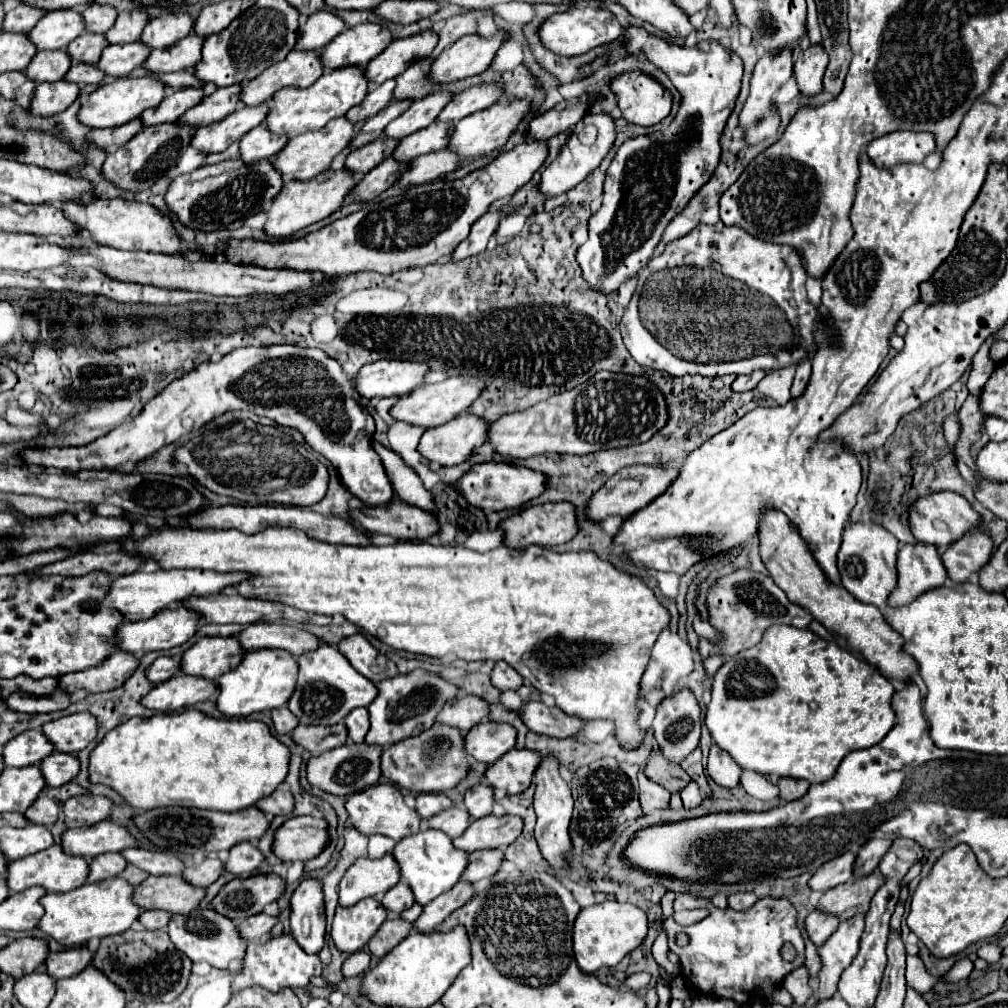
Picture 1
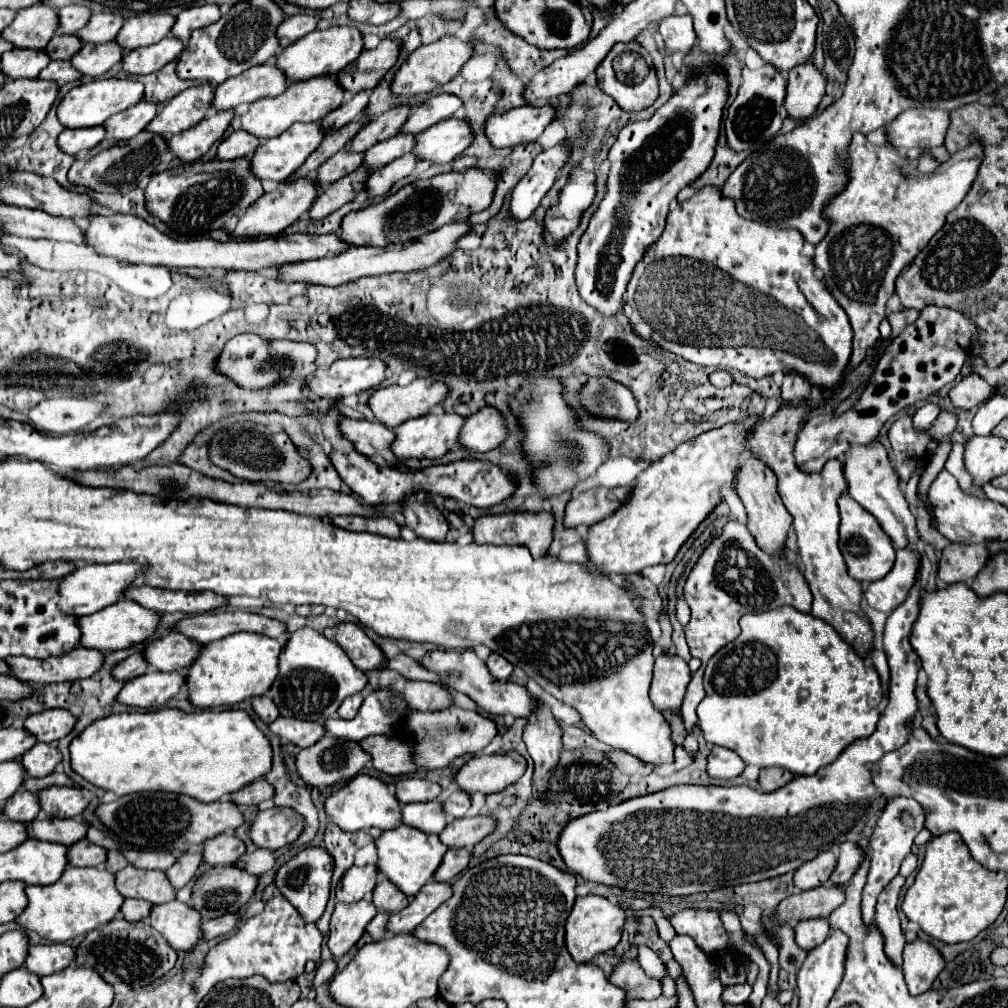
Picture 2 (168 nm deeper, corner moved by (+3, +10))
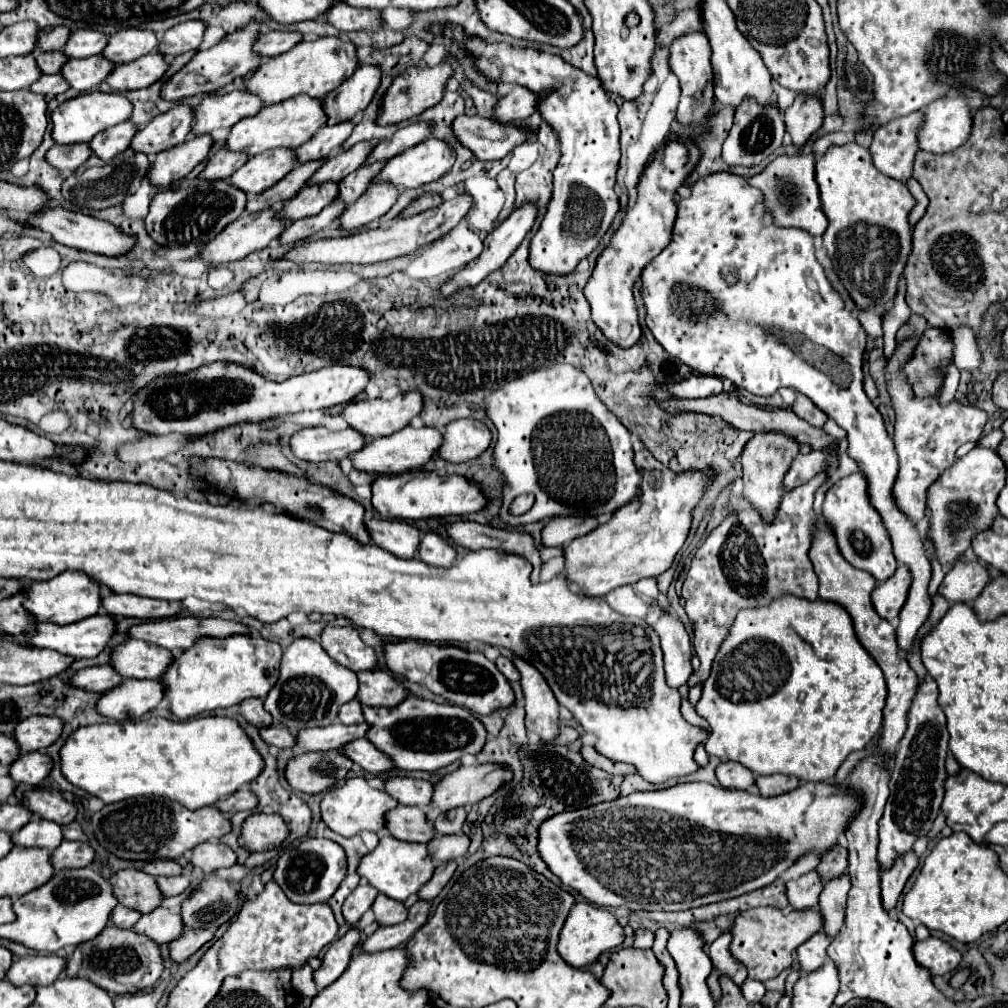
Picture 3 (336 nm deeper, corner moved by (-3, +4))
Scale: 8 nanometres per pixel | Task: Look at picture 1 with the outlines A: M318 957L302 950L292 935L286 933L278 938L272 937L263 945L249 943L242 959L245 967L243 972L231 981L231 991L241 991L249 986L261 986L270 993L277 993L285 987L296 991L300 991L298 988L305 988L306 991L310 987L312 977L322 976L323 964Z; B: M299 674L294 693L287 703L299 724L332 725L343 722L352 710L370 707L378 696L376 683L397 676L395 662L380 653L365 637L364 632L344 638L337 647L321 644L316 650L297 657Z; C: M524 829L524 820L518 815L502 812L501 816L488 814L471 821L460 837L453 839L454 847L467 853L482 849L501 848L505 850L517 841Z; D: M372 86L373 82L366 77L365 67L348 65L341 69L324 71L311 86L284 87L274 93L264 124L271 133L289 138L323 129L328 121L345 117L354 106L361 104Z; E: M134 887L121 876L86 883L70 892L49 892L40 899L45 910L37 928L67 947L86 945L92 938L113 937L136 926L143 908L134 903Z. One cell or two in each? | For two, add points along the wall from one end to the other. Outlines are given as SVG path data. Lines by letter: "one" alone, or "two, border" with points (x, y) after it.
A: one
B: two, border (337, 647), (346, 660), (375, 685)
C: one
D: one
E: one

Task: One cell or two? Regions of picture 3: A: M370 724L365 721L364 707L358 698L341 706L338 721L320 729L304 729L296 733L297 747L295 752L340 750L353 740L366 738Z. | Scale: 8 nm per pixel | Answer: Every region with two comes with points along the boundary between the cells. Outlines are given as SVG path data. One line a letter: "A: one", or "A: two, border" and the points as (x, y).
A: two, border (337, 722), (345, 724), (365, 722)

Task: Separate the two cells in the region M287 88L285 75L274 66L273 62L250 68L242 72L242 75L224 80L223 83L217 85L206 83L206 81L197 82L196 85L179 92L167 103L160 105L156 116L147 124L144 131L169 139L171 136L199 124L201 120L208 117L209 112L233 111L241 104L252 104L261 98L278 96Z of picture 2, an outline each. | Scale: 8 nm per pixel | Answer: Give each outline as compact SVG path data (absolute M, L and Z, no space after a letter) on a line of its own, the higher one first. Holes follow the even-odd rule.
M273 62L255 66L242 75L211 85L214 96L210 112L233 111L241 104L278 96L288 88L285 75Z
M197 82L160 105L156 116L144 131L169 139L183 130L188 130L208 117L213 96L210 83Z

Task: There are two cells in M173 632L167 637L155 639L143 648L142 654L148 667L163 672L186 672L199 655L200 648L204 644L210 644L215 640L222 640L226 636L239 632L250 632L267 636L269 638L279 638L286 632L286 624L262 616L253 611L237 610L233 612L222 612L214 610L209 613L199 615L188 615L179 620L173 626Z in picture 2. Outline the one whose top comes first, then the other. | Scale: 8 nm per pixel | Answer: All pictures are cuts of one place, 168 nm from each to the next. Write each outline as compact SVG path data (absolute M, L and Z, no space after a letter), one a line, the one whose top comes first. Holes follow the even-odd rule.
M214 610L199 615L188 615L187 618L179 620L172 630L172 633L179 633L204 645L239 632L250 632L276 639L285 634L286 624L250 610Z
M171 633L155 639L143 648L148 667L163 672L186 672L199 655L202 645L187 636Z

